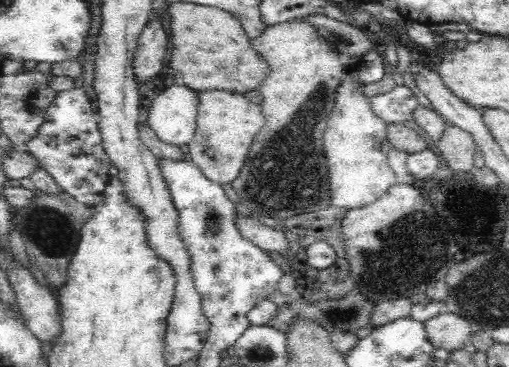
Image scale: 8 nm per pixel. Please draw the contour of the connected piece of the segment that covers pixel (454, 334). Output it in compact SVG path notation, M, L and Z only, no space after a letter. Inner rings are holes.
M444 311L432 316L422 323L426 338L432 343L433 348L446 350L464 347L472 325L462 317L450 311Z

